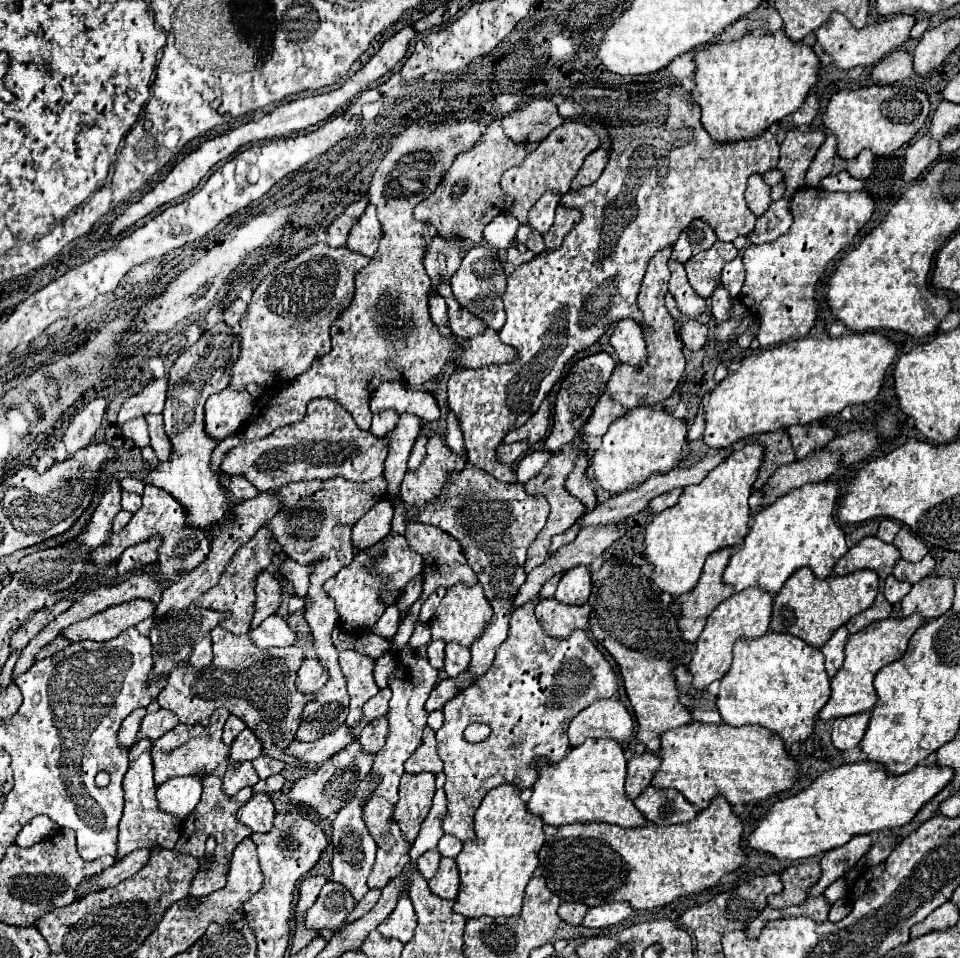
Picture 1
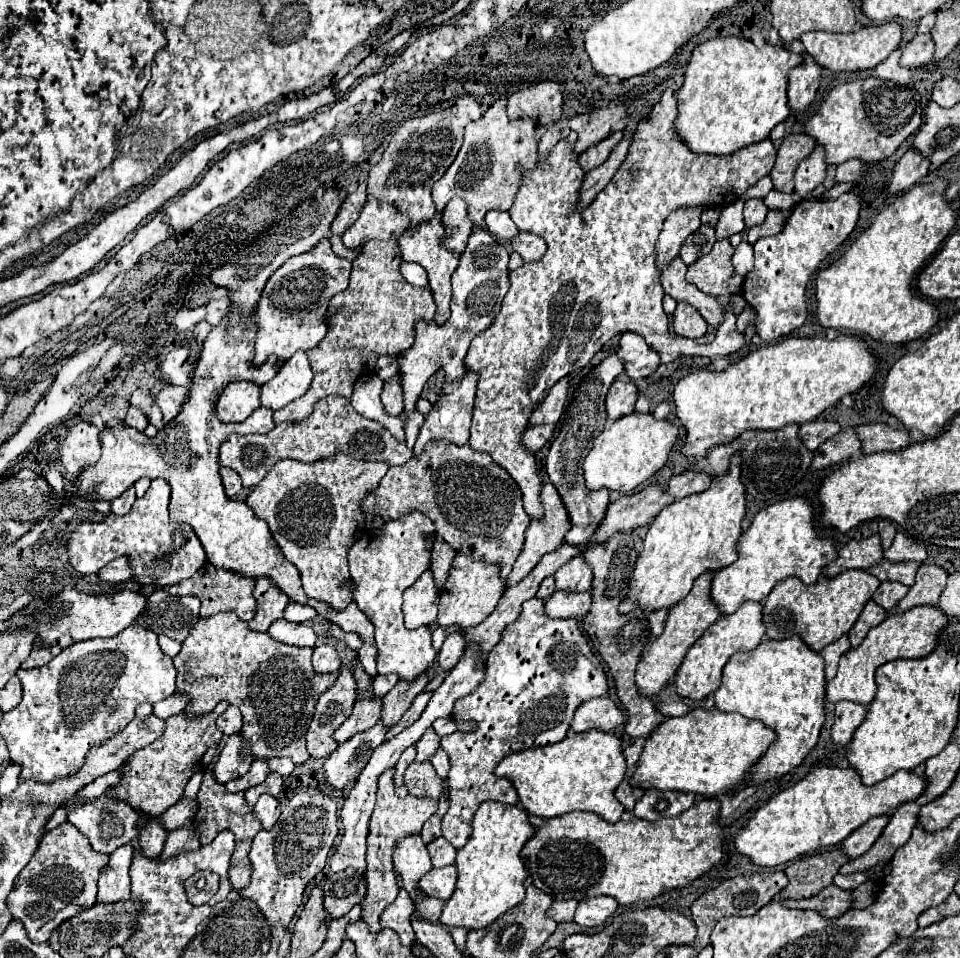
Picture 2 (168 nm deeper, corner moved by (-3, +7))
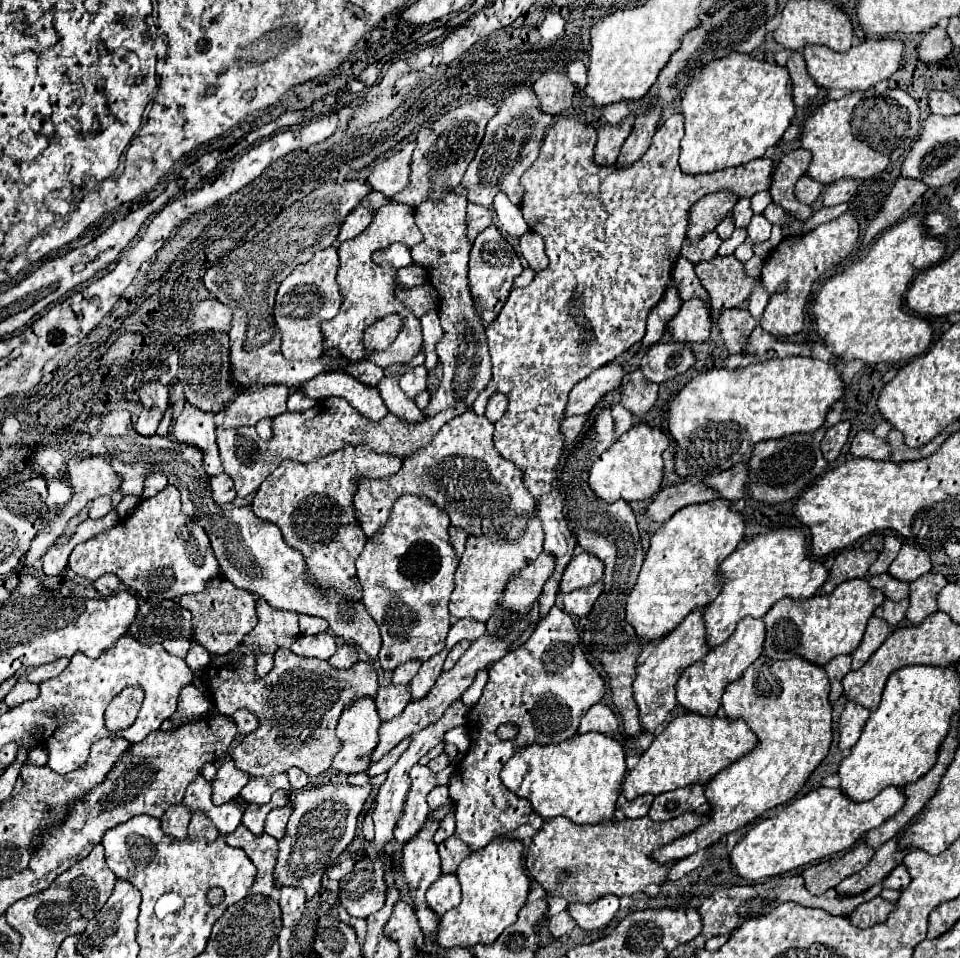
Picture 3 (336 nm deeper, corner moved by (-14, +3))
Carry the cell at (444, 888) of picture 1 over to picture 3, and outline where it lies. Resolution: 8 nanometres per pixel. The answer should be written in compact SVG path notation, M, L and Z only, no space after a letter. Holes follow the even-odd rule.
M440 875L438 881L434 881L430 885L430 889L426 891L426 903L428 907L434 909L434 913L438 917L442 917L446 911L454 909L460 903L460 885L456 875Z

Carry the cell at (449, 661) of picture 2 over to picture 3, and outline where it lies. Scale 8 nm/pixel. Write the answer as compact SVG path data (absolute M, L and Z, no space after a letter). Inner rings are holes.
M460 641L460 643L456 643L452 649L450 649L450 653L448 653L448 657L446 657L446 661L444 661L444 671L448 671L448 669L452 669L454 667L454 663L464 655L464 651L468 649L468 641Z

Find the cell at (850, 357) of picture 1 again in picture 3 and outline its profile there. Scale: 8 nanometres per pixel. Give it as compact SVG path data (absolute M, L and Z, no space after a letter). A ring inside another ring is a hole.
M784 357L764 363L750 363L738 369L710 369L696 375L668 407L668 431L674 439L674 471L682 481L700 481L706 475L716 475L750 459L752 447L758 441L780 439L792 433L816 431L824 425L828 409L844 391L838 369L830 363L812 357Z

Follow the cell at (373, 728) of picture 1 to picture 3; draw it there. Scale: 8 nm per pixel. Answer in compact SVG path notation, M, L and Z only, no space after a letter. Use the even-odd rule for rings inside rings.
M448 649L440 651L436 657L430 657L428 661L422 663L420 671L416 673L416 677L410 681L410 689L412 689L412 699L422 699L436 683L438 675L442 673L442 665L444 659L448 655Z

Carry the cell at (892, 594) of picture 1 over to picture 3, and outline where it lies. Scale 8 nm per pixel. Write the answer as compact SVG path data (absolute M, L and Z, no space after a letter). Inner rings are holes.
M902 599L902 601L898 601L898 603L894 603L894 601L884 601L884 603L874 611L874 615L880 617L880 619L884 619L890 627L896 627L896 625L904 619L906 609L908 609L908 599Z

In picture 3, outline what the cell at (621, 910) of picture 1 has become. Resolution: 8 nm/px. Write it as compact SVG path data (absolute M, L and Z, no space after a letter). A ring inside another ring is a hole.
M608 895L592 903L568 903L566 911L584 931L598 931L612 921L612 917L618 911L618 903L620 901L616 895Z

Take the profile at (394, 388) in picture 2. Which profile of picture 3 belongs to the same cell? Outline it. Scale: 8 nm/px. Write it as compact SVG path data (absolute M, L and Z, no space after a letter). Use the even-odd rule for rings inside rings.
M424 365L414 367L414 369L408 369L408 371L400 377L400 387L402 387L402 391L404 391L408 397L414 399L420 391L426 389L426 375L428 375L428 371L424 369Z

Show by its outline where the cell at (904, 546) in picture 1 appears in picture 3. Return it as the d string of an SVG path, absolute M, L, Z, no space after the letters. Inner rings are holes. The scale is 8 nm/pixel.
M902 545L898 557L892 561L888 575L898 581L914 581L930 571L930 557L922 549L916 549L912 545Z

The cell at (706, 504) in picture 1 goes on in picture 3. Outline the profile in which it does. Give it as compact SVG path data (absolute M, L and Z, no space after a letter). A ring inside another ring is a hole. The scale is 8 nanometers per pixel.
M726 499L702 505L688 505L686 509L680 509L668 523L658 527L658 531L650 537L650 549L644 557L636 585L632 587L632 593L628 595L626 601L626 621L634 627L636 641L640 645L666 637L680 625L680 621L684 621L688 613L704 609L716 599L716 595L720 593L720 579L716 575L716 569L736 549L742 537L744 537L744 517L740 513L730 511L730 503Z

